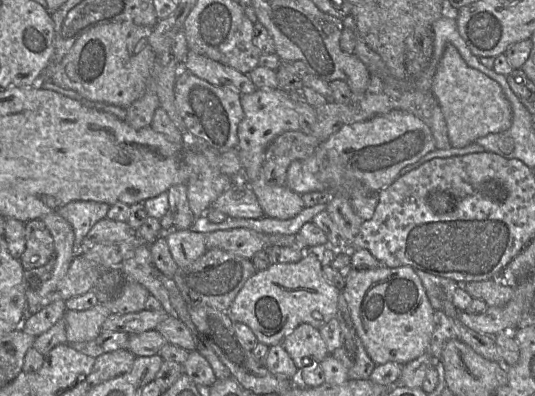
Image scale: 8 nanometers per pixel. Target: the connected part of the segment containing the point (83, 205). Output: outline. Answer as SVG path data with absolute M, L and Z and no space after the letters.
M72 201L55 211L66 219L74 232L75 254L81 252L82 241L92 226L106 218L110 205L95 201Z

